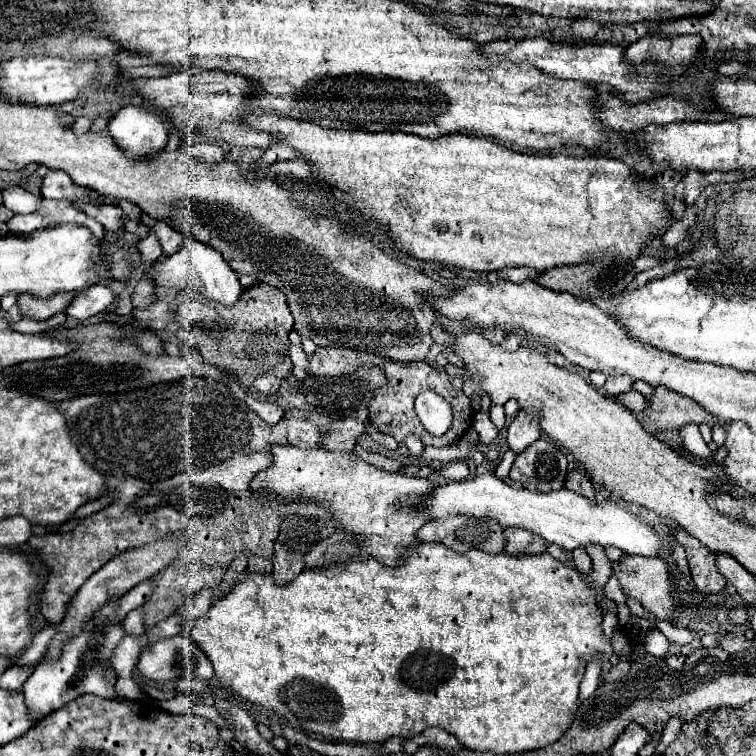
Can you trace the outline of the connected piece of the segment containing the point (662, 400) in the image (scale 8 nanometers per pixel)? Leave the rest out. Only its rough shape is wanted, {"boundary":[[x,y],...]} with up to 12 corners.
{"boundary":[[656,386],[644,418],[654,428],[716,426],[696,400]]}

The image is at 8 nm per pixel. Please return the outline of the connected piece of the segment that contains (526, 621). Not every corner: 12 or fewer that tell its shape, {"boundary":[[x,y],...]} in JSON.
{"boundary":[[544,554],[244,570],[184,624],[282,722],[554,744],[594,590]]}

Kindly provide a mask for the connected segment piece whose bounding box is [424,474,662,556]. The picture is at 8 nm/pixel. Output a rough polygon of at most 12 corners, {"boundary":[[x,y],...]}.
{"boundary":[[494,474],[438,486],[430,516],[488,516],[572,552],[660,556],[662,538],[616,502],[530,492]]}

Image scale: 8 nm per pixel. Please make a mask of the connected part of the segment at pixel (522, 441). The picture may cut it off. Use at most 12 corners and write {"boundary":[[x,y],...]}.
{"boundary":[[520,410],[506,430],[514,454],[540,438],[540,424]]}

